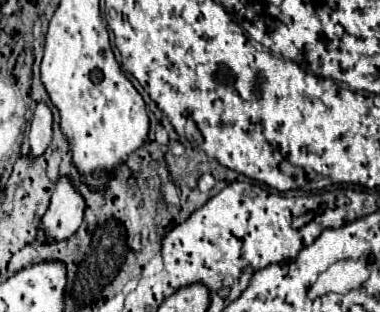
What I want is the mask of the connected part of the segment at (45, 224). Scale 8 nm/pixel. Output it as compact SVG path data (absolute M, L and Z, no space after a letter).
M68 177L56 181L56 189L50 199L50 207L42 217L42 231L46 243L68 239L76 233L84 215L84 199L74 191Z

